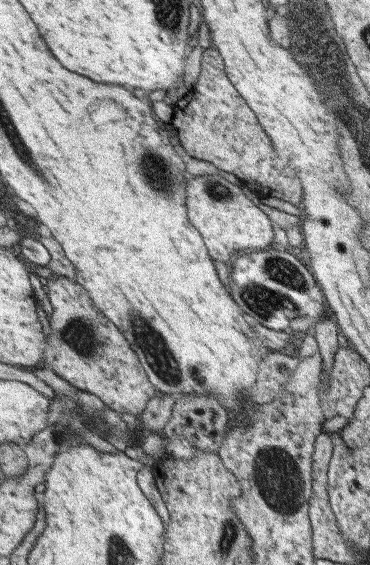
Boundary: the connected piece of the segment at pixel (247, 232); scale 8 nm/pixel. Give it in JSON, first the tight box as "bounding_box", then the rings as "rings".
{"bounding_box":[186,175,277,265],"rings":[[[222,175],[194,177],[186,183],[190,221],[206,237],[206,245],[210,247],[210,255],[214,255],[214,260],[229,265],[235,255],[244,250],[262,251],[275,247],[273,239],[274,229],[277,227],[260,207],[256,207],[252,199],[246,197],[246,193],[238,185],[230,183]]]}

